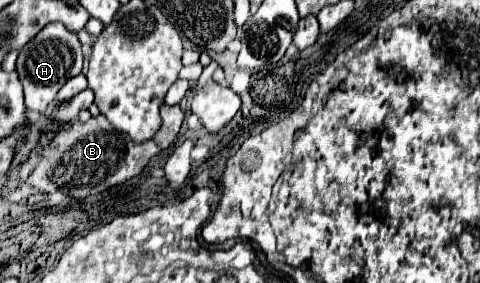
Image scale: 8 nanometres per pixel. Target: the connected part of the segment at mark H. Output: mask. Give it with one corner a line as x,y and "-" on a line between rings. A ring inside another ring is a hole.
59,22
45,26
31,42
27,42
27,46
23,46
17,58
17,74
23,84
27,110
45,114
55,104
55,96
61,90
61,86
69,78
75,78
81,72
81,64
83,64
83,54
77,34
67,30

